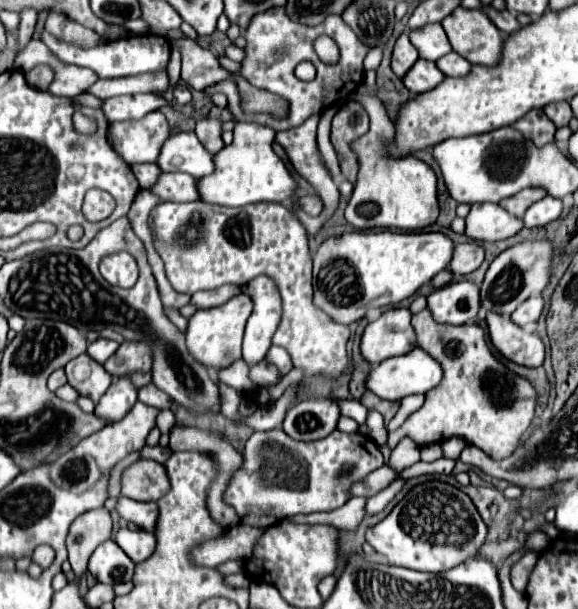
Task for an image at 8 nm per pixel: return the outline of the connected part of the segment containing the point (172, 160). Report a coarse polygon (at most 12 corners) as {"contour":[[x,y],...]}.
{"contour":[[194,133],[172,135],[156,161],[162,171],[210,175],[214,155]]}

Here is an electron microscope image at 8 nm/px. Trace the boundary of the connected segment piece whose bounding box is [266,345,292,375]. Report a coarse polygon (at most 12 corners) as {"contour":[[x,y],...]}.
{"contour":[[272,345],[266,359],[274,362],[282,375],[292,369],[290,355]]}

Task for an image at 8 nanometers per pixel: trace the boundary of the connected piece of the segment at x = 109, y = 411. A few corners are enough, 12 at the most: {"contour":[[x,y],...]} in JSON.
{"contour":[[130,375],[116,377],[94,413],[114,423],[136,401]]}

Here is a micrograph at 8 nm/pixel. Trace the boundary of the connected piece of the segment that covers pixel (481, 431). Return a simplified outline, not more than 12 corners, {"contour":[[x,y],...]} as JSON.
{"contour":[[412,317],[444,379],[396,431],[512,455],[536,413],[478,325]]}

